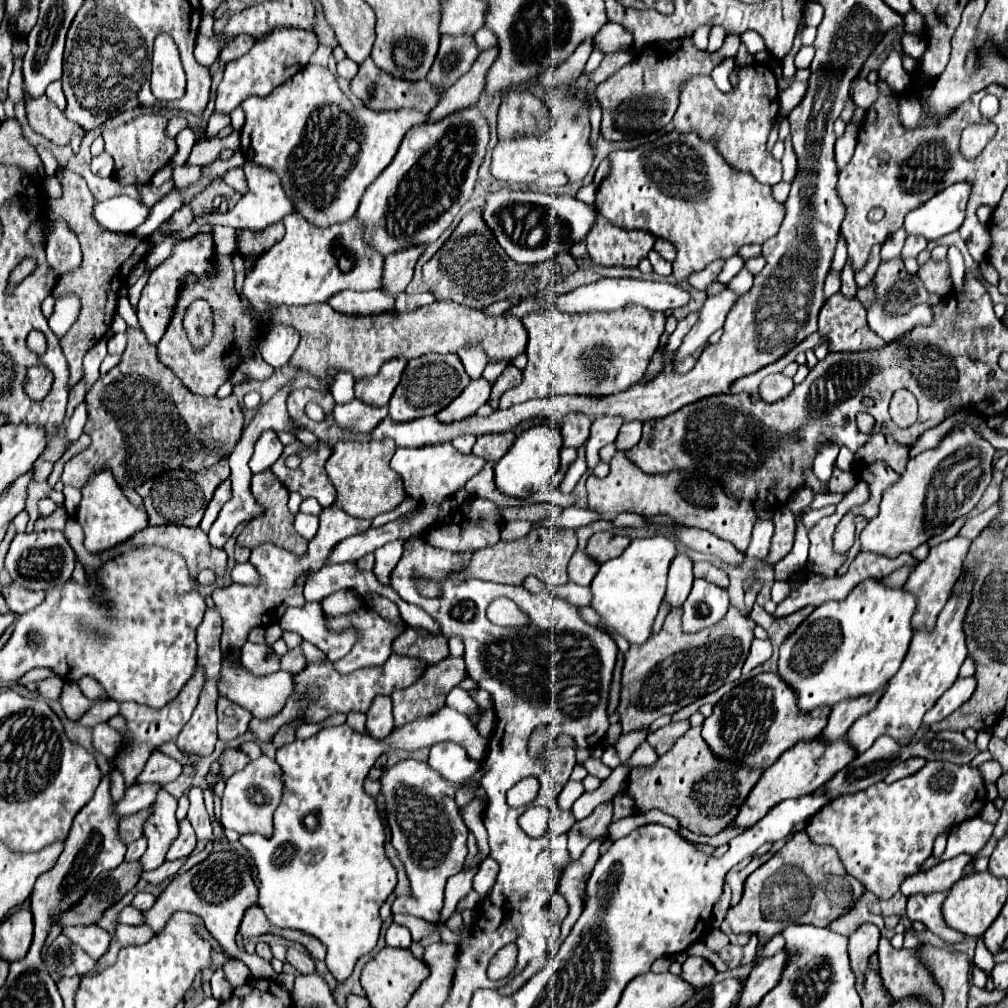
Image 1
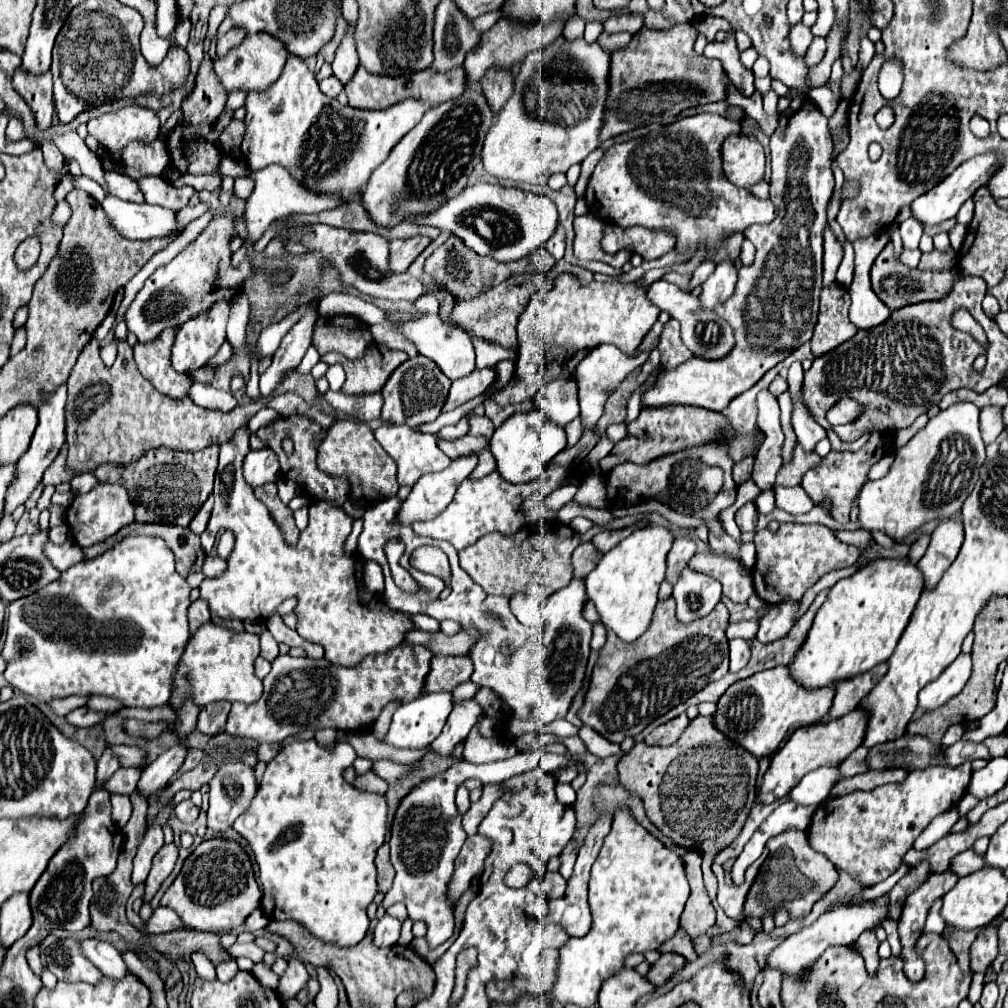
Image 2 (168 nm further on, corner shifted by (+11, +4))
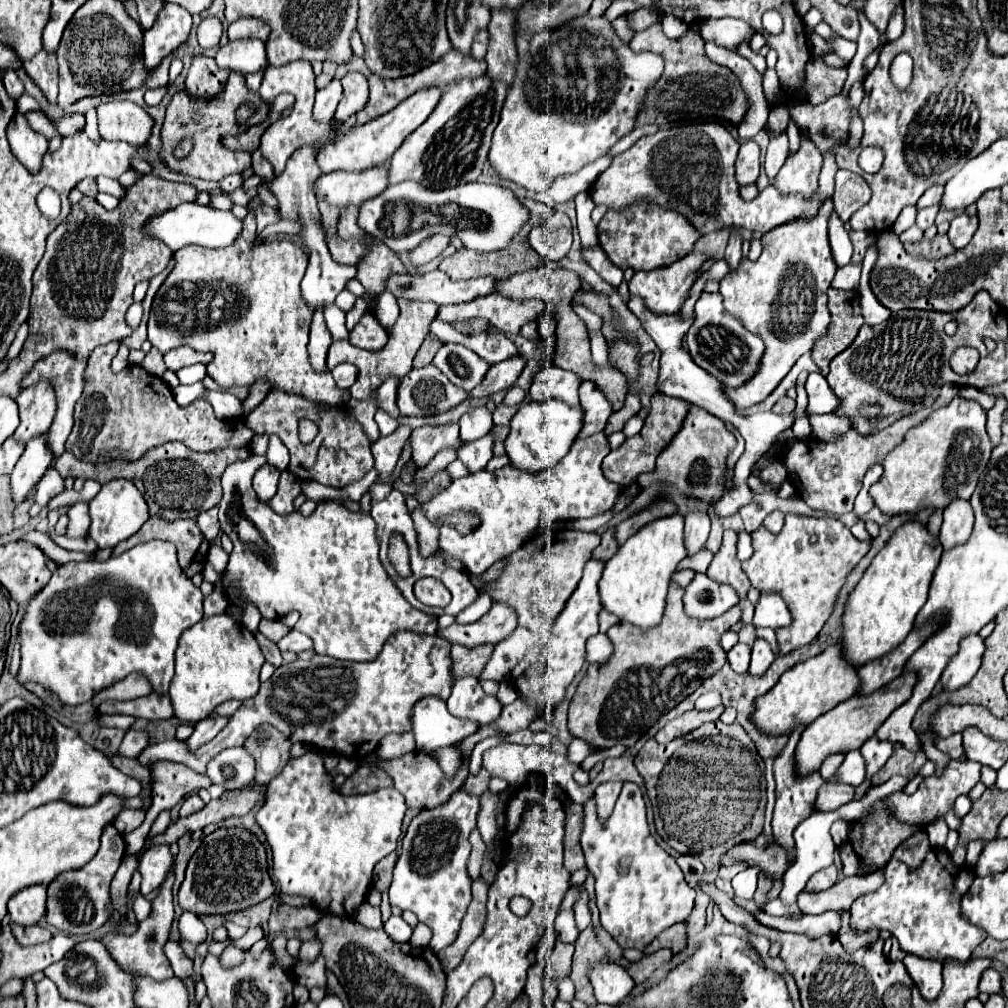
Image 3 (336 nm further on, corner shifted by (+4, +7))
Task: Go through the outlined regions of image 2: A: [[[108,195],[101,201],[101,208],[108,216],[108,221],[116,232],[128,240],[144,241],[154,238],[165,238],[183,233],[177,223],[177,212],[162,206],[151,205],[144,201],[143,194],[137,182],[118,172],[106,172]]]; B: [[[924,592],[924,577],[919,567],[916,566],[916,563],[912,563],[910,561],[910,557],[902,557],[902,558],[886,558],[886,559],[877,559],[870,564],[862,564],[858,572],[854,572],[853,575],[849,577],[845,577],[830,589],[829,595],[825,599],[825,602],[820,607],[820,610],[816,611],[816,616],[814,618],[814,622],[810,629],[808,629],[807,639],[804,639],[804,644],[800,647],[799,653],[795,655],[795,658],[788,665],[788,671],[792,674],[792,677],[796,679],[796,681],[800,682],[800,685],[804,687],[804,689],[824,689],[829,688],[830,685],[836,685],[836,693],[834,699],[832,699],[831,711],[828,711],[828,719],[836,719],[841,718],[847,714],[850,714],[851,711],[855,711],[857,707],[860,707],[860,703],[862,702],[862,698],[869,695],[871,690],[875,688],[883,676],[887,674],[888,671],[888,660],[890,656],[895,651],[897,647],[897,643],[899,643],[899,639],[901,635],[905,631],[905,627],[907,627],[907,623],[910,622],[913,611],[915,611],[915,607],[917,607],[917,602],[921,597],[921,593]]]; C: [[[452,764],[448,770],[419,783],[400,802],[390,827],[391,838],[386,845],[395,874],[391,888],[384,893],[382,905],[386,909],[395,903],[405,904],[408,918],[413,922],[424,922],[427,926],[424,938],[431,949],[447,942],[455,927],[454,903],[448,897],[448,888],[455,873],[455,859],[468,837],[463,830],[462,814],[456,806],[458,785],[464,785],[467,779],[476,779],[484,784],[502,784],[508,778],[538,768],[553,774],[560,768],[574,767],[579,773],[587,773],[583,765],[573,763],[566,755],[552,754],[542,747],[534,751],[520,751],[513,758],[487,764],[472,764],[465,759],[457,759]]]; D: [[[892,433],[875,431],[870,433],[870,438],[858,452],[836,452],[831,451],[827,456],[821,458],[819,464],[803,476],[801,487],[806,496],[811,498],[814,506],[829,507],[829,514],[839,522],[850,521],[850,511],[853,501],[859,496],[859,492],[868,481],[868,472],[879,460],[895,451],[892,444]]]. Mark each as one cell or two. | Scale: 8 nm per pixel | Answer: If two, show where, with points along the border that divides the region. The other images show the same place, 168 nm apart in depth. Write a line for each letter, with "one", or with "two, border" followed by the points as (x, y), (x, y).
A: two, border (108, 195), (112, 194), (133, 202), (144, 201)
B: two, border (887, 661), (883, 660), (871, 669), (847, 680), (838, 681), (835, 684)
C: one
D: one

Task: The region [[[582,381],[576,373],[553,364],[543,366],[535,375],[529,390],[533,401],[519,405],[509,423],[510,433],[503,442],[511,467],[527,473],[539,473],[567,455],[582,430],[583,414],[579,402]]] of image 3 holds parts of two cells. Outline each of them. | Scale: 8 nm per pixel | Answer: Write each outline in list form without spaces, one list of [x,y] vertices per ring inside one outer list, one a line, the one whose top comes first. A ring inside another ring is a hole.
[[[548,364],[535,375],[529,394],[534,401],[558,399],[569,407],[577,408],[580,406],[579,387],[582,381],[576,373]]]
[[[558,399],[530,401],[520,404],[512,420],[510,433],[504,439],[505,455],[510,458],[510,466],[518,471],[539,473],[549,469],[567,455],[582,430],[583,414],[581,406],[569,407]]]

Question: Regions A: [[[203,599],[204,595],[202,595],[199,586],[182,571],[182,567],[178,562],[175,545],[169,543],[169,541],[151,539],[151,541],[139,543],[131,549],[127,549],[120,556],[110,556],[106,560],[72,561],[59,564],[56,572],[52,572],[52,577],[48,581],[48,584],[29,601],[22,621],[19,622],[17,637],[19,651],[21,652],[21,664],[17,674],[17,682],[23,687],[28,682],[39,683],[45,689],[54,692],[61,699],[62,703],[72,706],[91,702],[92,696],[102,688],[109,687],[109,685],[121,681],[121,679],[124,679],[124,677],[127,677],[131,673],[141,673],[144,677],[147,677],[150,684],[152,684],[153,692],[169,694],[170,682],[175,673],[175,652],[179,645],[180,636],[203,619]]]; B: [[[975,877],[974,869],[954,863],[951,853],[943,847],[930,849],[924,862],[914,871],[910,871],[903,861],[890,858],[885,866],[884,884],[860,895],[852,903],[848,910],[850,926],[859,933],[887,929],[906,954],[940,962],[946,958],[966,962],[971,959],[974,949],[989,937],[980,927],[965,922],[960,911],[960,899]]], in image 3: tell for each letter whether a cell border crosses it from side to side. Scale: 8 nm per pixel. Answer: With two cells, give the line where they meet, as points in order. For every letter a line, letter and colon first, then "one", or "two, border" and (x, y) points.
A: one
B: one

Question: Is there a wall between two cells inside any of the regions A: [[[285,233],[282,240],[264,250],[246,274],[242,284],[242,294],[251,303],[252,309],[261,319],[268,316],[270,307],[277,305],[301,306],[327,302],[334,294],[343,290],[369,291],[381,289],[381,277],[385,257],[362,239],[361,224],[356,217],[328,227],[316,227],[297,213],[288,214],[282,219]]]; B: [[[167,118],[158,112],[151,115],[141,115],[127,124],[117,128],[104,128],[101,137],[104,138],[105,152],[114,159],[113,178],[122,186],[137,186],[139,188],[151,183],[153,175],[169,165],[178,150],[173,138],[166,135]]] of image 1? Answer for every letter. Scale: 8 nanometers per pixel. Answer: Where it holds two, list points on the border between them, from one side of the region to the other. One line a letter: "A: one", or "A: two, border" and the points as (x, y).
A: one
B: one

